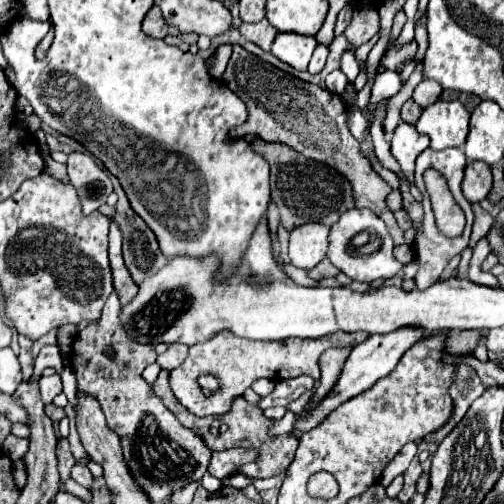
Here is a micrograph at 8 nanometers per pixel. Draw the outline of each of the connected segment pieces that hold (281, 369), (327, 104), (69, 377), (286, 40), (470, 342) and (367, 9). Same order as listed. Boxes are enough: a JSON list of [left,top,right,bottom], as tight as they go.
[[170,332,368,416],[224,46,402,244],[60,366,76,406],[272,32,316,70],[446,330,482,356],[344,4,380,48]]

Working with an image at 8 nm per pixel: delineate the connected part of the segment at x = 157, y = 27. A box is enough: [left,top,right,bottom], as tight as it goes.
[142,4,168,38]

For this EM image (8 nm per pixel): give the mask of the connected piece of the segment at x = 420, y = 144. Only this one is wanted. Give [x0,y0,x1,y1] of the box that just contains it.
[392,122,430,182]

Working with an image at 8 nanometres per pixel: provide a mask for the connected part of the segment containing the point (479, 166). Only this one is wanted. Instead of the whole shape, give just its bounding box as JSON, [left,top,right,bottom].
[462,162,492,202]

